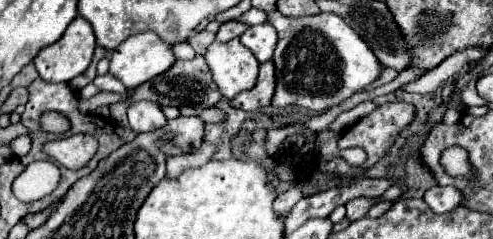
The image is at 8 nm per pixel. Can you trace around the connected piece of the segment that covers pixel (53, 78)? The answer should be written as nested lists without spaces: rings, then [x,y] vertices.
[[[77,16],[55,44],[39,50],[33,64],[45,82],[69,82],[87,70],[95,46],[91,24]]]

